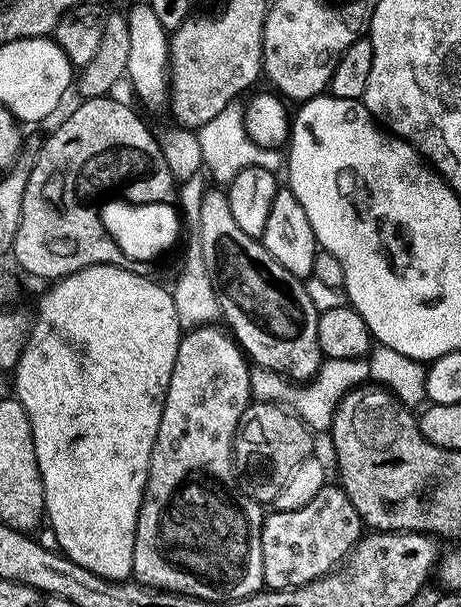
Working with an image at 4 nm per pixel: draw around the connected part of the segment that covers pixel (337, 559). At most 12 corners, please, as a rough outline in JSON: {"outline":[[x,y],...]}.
{"outline":[[333,483],[261,528],[266,586],[302,589],[344,566],[361,517]]}

